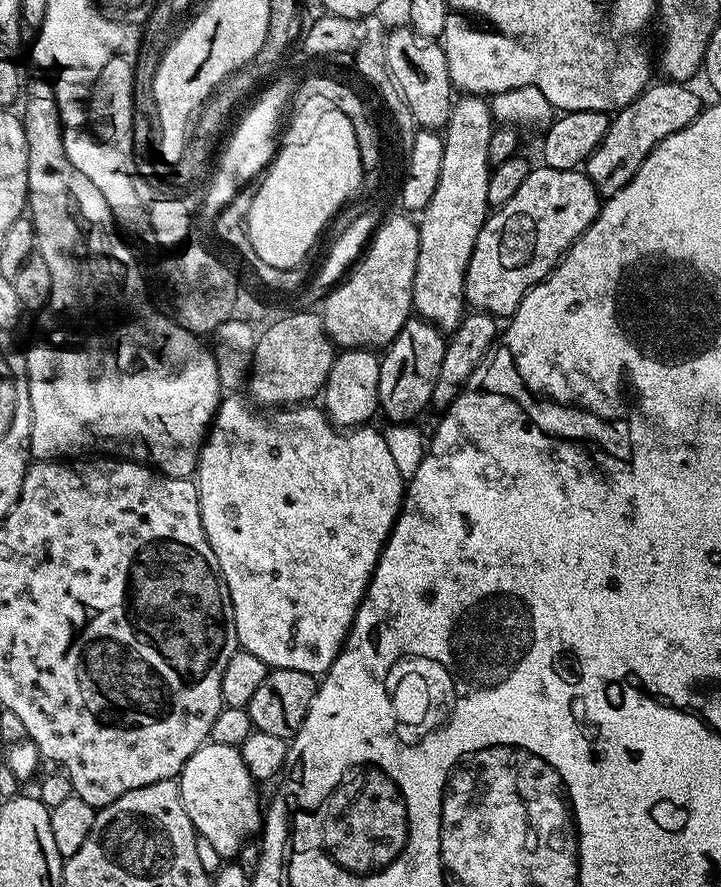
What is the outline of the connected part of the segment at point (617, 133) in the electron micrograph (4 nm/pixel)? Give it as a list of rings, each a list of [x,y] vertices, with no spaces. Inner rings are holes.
[[[684,82],[663,83],[653,83],[638,98],[634,98],[634,102],[619,109],[609,119],[602,142],[598,142],[598,146],[584,161],[582,170],[601,197],[607,198],[622,190],[622,186],[626,186],[626,182],[630,182],[630,178],[638,174],[642,162],[646,162],[646,158],[654,150],[654,146],[662,142],[662,138],[670,138],[670,134],[690,126],[690,122],[698,118],[702,110],[698,94],[694,94],[694,90],[690,90]]]

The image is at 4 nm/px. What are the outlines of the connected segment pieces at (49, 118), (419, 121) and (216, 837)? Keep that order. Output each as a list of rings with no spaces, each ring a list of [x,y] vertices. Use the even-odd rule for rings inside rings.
[[[32,80],[23,85],[22,88],[22,105],[24,104],[24,112],[22,111],[22,119],[24,122],[24,133],[26,134],[26,150],[28,151],[28,206],[26,209],[27,215],[30,217],[34,230],[36,231],[36,252],[46,262],[46,266],[50,269],[50,282],[52,289],[50,290],[50,298],[48,299],[48,307],[43,309],[42,317],[44,321],[40,324],[40,337],[32,344],[32,349],[27,349],[26,359],[28,361],[28,389],[30,390],[30,410],[32,411],[32,429],[30,430],[30,456],[33,461],[38,460],[64,460],[65,458],[84,458],[89,454],[107,454],[112,458],[123,458],[125,460],[135,460],[139,463],[146,464],[150,468],[155,468],[156,471],[173,476],[174,478],[188,478],[196,471],[196,463],[200,460],[200,445],[203,444],[205,436],[208,435],[208,429],[212,426],[212,420],[216,416],[216,409],[220,407],[222,399],[222,389],[220,387],[218,366],[216,365],[213,356],[213,349],[206,346],[203,348],[199,344],[197,337],[191,332],[177,324],[175,320],[167,315],[155,312],[148,305],[148,300],[144,297],[144,276],[140,273],[140,268],[136,265],[136,260],[132,257],[130,249],[124,245],[125,237],[118,231],[116,219],[112,216],[110,206],[106,202],[106,198],[102,198],[102,190],[98,190],[98,186],[94,186],[94,182],[90,182],[90,178],[86,178],[86,174],[82,174],[82,170],[78,170],[78,166],[74,166],[70,162],[70,158],[66,158],[66,146],[64,145],[64,125],[60,123],[60,107],[56,101],[56,90],[51,83],[48,84],[44,80]]]
[[[411,27],[396,28],[384,41],[386,66],[397,92],[402,94],[415,123],[424,130],[440,130],[447,125],[454,103],[452,79],[446,66],[446,54],[436,40],[428,40]]]
[[[203,744],[180,771],[178,783],[180,801],[186,814],[190,814],[197,837],[224,856],[220,858],[235,857],[241,846],[261,831],[262,804],[260,808],[256,797],[258,784],[246,768],[239,747]]]

